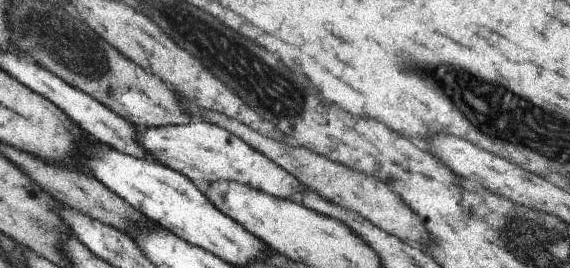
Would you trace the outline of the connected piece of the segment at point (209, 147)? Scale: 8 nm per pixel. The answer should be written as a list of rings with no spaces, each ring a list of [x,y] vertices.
[[[193,120],[182,126],[139,129],[138,140],[148,151],[149,158],[182,172],[201,189],[213,182],[237,182],[293,203],[301,203],[302,192],[306,191],[304,184],[274,160],[217,124]]]

